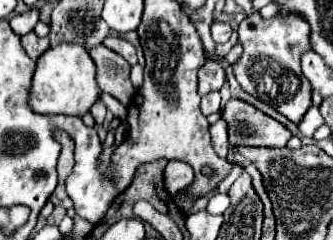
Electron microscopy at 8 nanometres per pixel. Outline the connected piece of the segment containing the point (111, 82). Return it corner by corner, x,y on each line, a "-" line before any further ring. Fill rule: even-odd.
94,46
88,52
96,64
96,82
100,92
108,92
128,106
136,94
130,82
130,64
106,46

